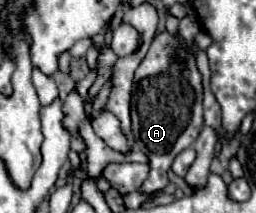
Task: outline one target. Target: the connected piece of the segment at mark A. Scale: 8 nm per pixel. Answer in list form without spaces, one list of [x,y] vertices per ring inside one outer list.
[[[183,17],[179,23],[183,43],[167,31],[161,31],[153,39],[145,59],[141,61],[133,77],[133,145],[137,145],[139,151],[143,151],[149,157],[149,177],[141,187],[141,191],[145,193],[159,191],[167,185],[167,171],[171,167],[171,161],[177,157],[177,153],[193,145],[195,137],[203,127],[203,87],[201,73],[197,71],[193,57],[193,51],[197,51],[197,47],[193,45],[193,37],[197,31],[199,25],[191,17]]]

